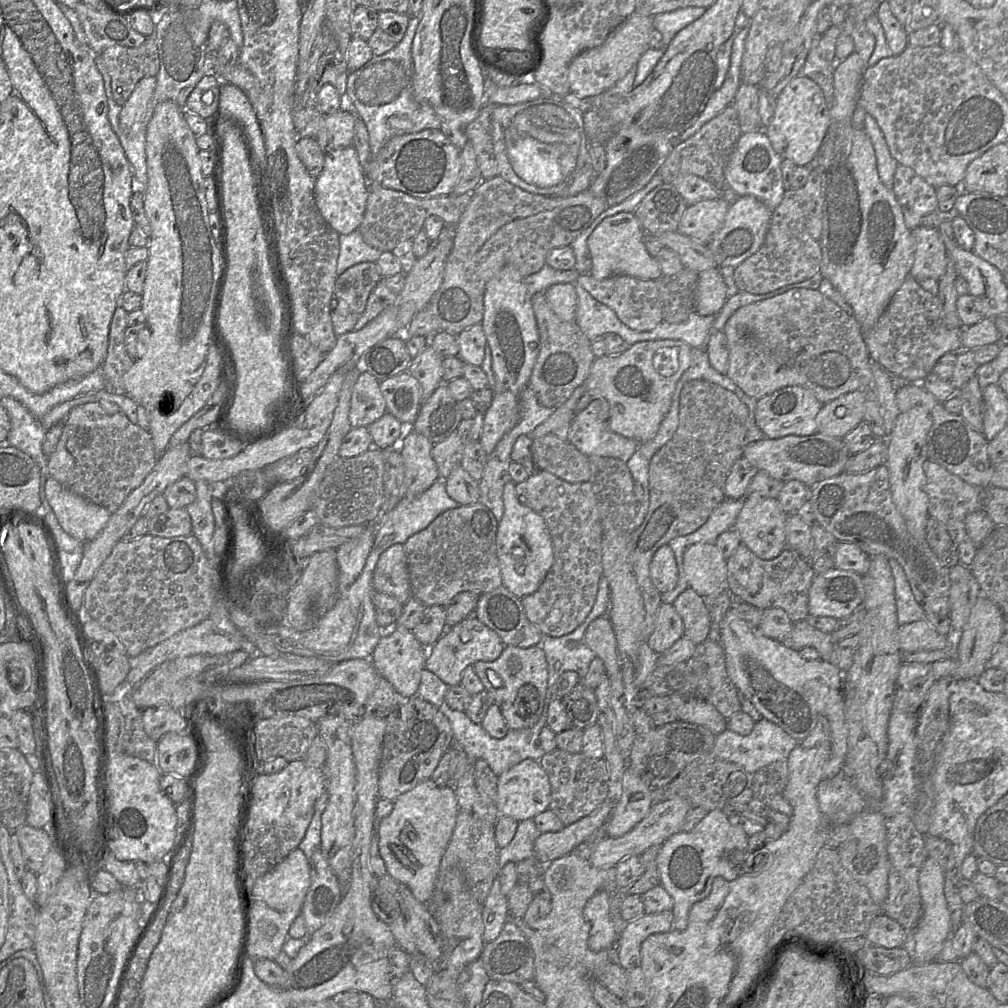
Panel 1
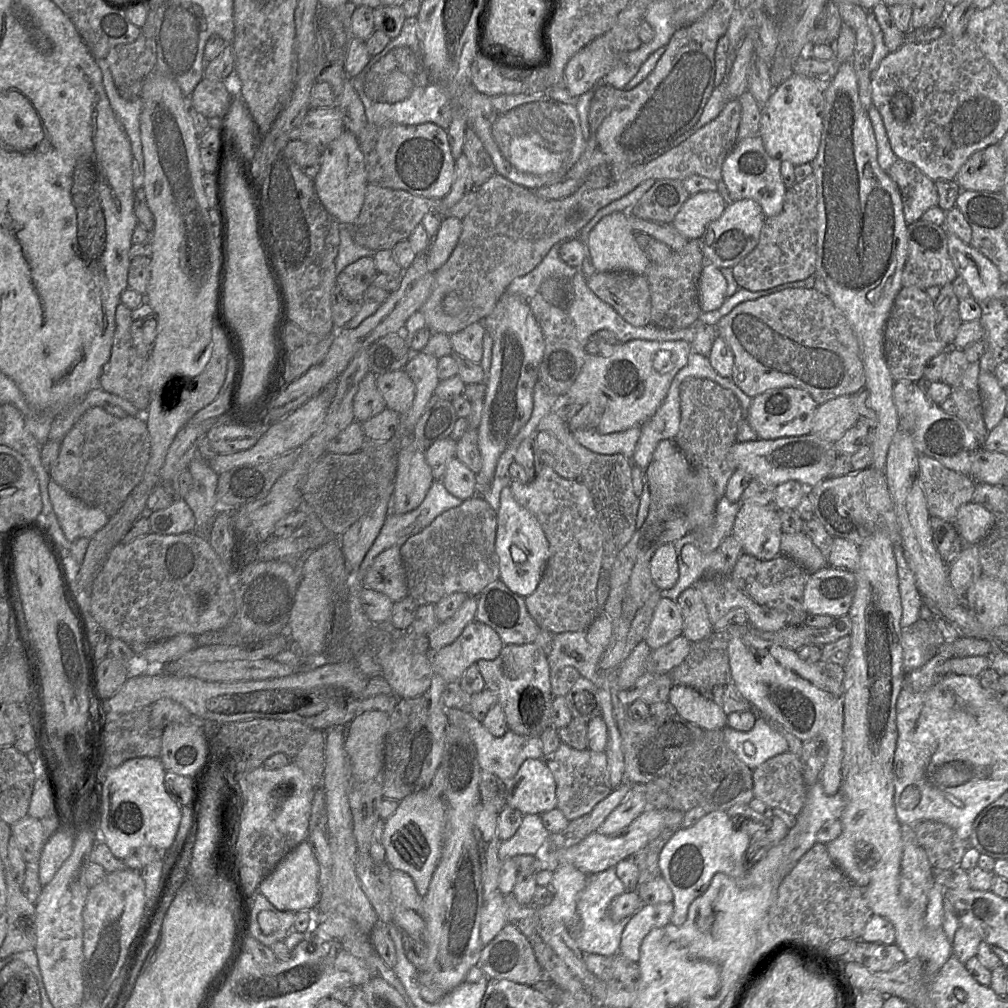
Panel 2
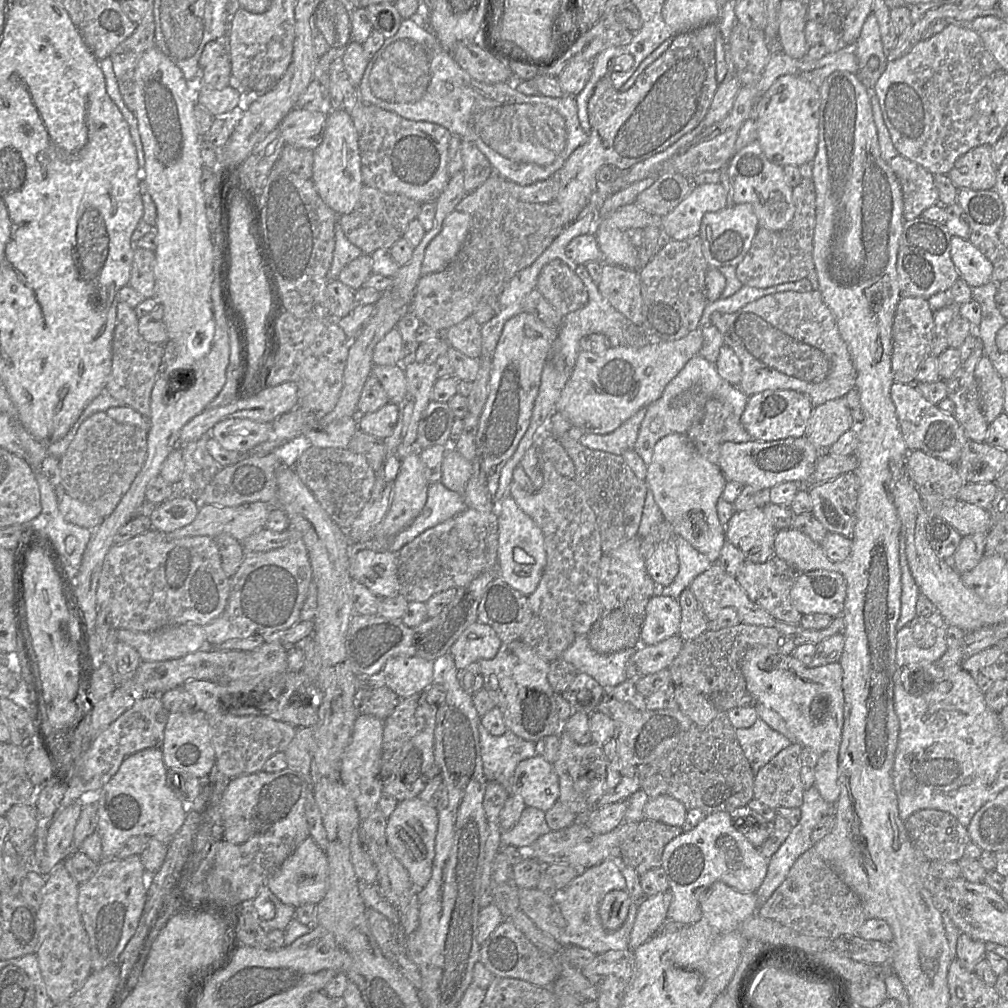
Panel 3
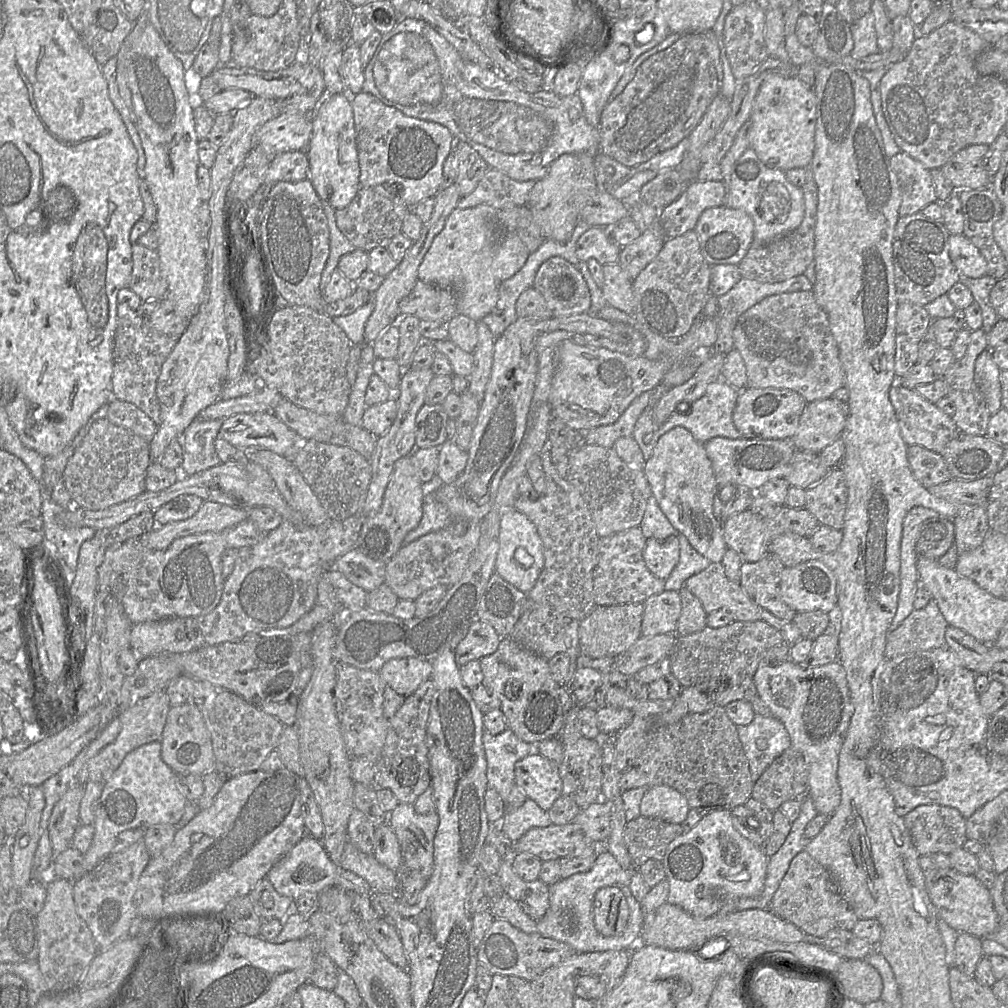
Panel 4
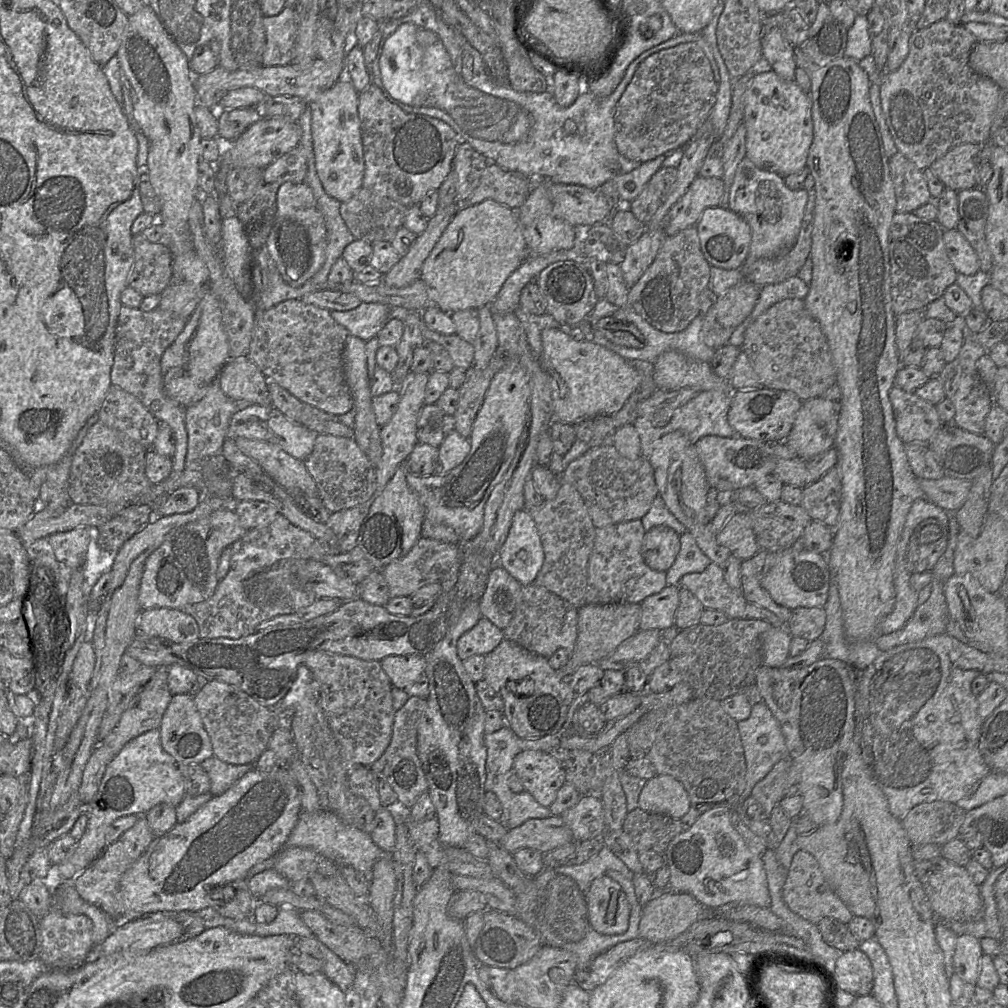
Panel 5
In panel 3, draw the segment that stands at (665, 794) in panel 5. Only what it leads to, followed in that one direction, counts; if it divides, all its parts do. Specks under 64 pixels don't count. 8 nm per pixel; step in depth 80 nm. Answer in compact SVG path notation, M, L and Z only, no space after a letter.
M670 795L648 799L643 809L645 819L682 827L687 815L684 804Z

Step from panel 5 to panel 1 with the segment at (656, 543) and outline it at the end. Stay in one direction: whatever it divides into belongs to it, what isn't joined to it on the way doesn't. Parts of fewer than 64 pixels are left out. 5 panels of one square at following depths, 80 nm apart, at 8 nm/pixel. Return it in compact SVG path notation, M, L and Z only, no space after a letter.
M666 544L654 554L650 563L650 577L660 594L671 592L679 580L679 572L672 548Z

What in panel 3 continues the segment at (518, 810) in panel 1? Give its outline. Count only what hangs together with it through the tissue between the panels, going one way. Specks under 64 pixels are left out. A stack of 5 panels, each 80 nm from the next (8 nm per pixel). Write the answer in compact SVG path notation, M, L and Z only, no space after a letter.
M538 754L519 762L509 794L520 796L526 806L549 810L559 798L559 780L553 764Z

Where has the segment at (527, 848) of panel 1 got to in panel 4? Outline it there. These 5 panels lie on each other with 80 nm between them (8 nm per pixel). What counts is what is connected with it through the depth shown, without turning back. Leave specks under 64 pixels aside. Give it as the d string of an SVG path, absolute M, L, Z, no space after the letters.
M526 798L517 809L507 810L500 822L500 829L512 841L520 839L533 827L547 827L551 823L547 811L542 810L533 800Z

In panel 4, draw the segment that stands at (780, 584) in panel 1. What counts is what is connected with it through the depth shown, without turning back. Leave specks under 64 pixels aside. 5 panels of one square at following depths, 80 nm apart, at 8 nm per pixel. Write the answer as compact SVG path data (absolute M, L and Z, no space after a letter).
M768 552L757 562L742 562L739 584L749 599L774 616L792 621L796 611L781 598L779 584L785 565Z

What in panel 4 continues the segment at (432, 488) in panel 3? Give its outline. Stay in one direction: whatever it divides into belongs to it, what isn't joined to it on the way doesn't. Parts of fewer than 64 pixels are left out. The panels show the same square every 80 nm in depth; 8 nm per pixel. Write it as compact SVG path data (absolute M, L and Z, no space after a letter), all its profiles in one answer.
M434 492L427 493L424 496L422 509L419 524L415 529L407 533L403 540L403 545L428 533L444 529L455 521L447 507L436 499Z

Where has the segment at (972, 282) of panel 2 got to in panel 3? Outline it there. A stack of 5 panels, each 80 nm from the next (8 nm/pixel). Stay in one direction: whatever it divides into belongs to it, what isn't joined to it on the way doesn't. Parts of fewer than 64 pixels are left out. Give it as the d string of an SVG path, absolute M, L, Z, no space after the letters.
M952 236L950 240L950 256L960 278L971 288L992 281L992 263L970 240Z

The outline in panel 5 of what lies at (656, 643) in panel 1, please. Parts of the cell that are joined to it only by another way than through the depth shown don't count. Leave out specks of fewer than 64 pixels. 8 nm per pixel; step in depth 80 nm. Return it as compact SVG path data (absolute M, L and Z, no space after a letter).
M666 585L659 593L646 597L641 603L640 630L665 630L674 626L679 605L679 586Z

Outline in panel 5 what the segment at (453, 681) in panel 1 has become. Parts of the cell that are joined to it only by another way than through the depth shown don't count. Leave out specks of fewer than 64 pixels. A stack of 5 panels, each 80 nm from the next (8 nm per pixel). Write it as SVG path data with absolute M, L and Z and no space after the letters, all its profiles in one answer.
M481 616L477 624L465 632L457 641L457 655L464 661L473 655L485 656L504 639L501 629Z

